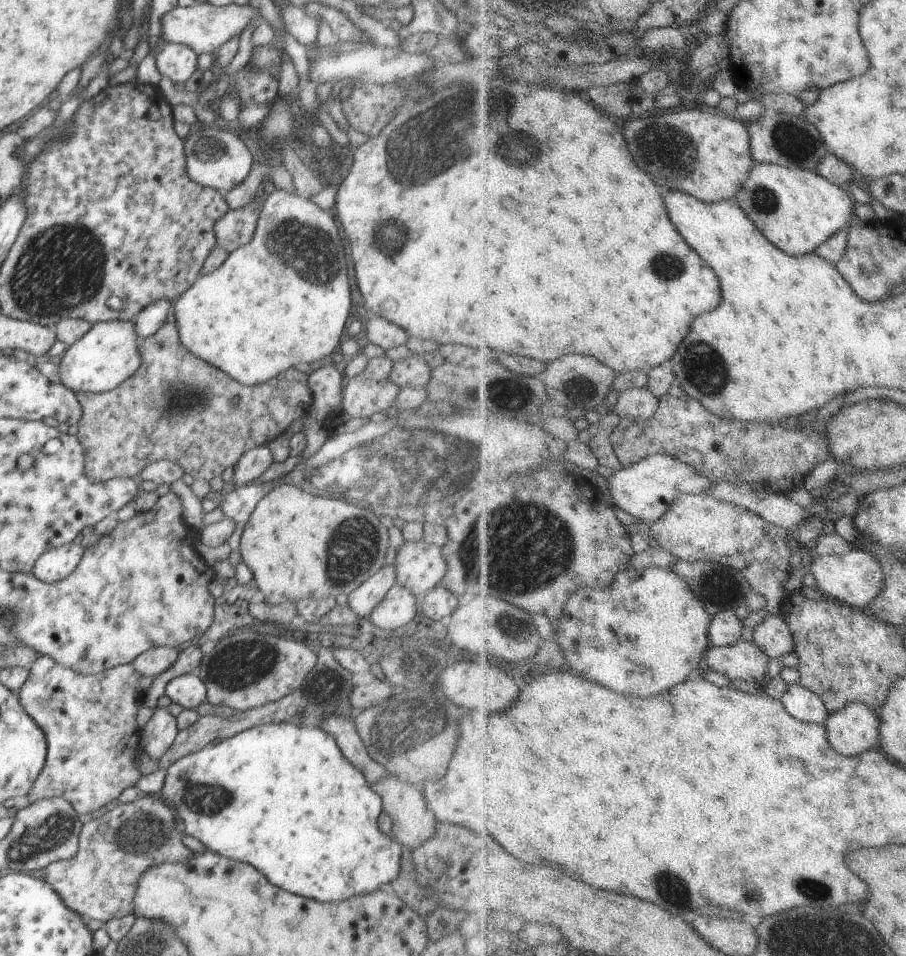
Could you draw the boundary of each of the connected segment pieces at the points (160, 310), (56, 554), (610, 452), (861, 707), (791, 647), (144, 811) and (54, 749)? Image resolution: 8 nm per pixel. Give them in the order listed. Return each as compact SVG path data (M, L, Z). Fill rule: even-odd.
M161 299L147 305L133 320L137 338L141 341L153 336L171 317L173 301Z
M74 542L51 549L38 558L31 573L41 582L59 582L74 572L84 552L84 546Z
M614 410L589 428L592 435L591 448L602 465L613 469L618 469L621 465L619 457L612 447L611 437L616 432L616 428L622 423L622 420L621 415Z
M851 703L840 713L831 714L826 726L830 740L840 754L858 756L872 748L880 748L880 711L865 703Z
M769 615L755 628L754 642L770 656L782 662L788 654L795 651L796 642L791 627L781 615Z
M141 793L127 804L120 803L100 818L94 818L81 827L77 854L66 861L51 863L42 870L42 879L58 894L62 903L85 920L106 922L115 917L133 915L133 899L141 875L150 866L159 863L180 863L192 857L192 852L182 843L183 823L176 817L174 809L159 793Z
M40 655L32 664L18 696L22 709L46 738L47 756L43 770L27 795L30 803L61 797L70 802L76 812L91 815L105 804L116 801L119 794L142 777L135 766L137 756L143 751L136 750L139 728L136 716L142 696L138 677L130 663L97 674L78 673L45 655Z

